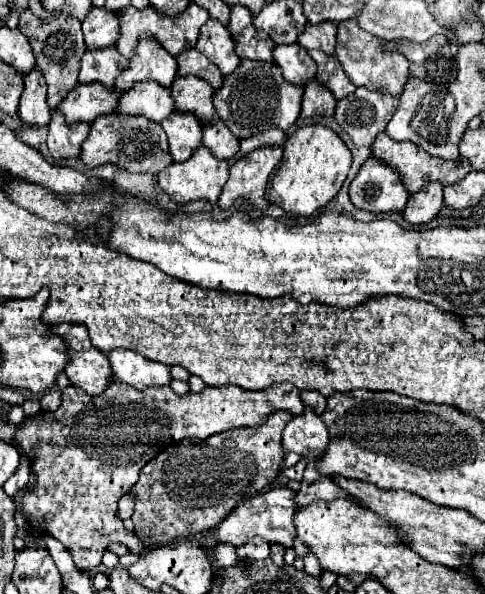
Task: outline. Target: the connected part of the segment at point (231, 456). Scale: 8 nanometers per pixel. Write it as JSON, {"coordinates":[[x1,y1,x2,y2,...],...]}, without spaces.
{"coordinates":[[278,410,260,426,228,430,204,442,182,440,166,446,140,470,138,482,128,492,136,500,132,514,134,532,142,540,148,540,148,546,164,546,178,538,210,530,236,502,258,494,274,482,284,460,280,438,288,418,292,414]]}

